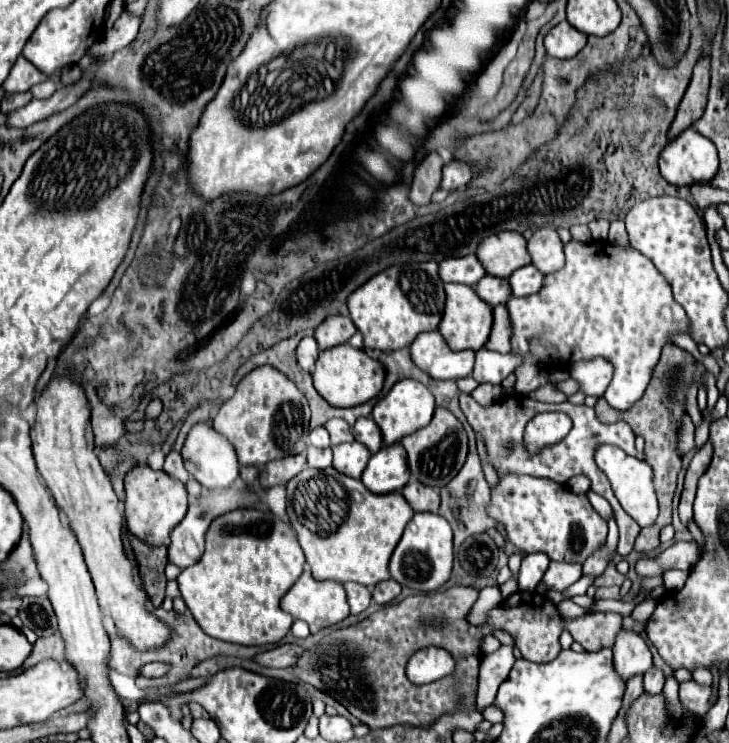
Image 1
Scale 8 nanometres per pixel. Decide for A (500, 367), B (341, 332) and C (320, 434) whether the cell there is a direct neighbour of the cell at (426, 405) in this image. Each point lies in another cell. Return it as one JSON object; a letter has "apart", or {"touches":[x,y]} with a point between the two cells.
{"A":"apart","B":"apart","C":"apart"}

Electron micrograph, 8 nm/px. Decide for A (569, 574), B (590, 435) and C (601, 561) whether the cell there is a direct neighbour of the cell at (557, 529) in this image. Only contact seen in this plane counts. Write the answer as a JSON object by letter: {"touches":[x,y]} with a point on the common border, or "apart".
{"A":{"touches":[566,562]},"B":{"touches":[534,476]},"C":{"touches":[600,545]}}

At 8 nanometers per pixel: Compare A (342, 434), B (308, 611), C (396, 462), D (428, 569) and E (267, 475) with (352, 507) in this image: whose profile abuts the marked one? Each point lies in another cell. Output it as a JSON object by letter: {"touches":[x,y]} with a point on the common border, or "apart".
{"A":"apart","B":{"touches":[322,580]},"C":{"touches":[375,492]},"D":{"touches":[396,545]},"E":{"touches":[294,476]}}

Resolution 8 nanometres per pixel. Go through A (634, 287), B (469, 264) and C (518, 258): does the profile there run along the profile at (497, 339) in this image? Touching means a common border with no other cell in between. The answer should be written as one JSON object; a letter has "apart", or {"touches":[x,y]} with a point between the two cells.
{"A":{"touches":[510,326]},"B":"apart","C":"apart"}

